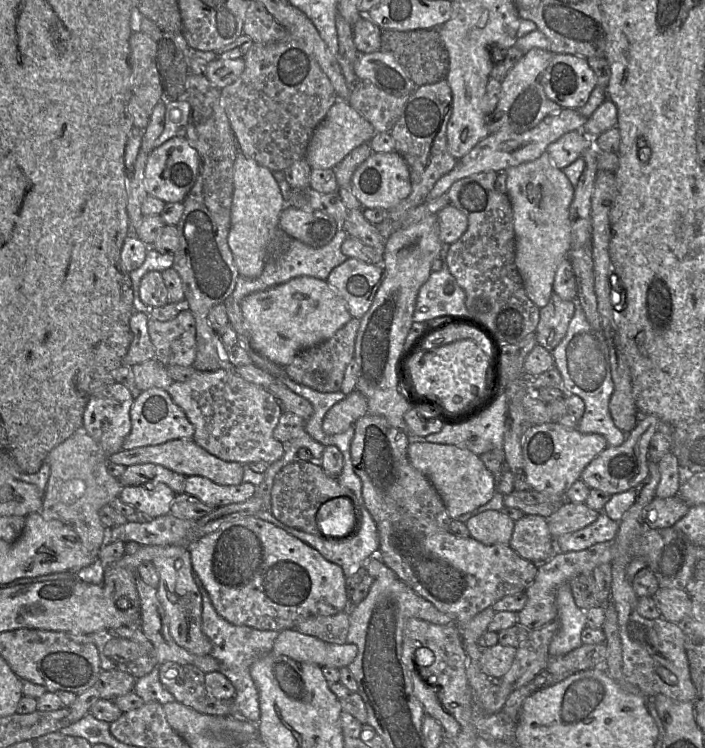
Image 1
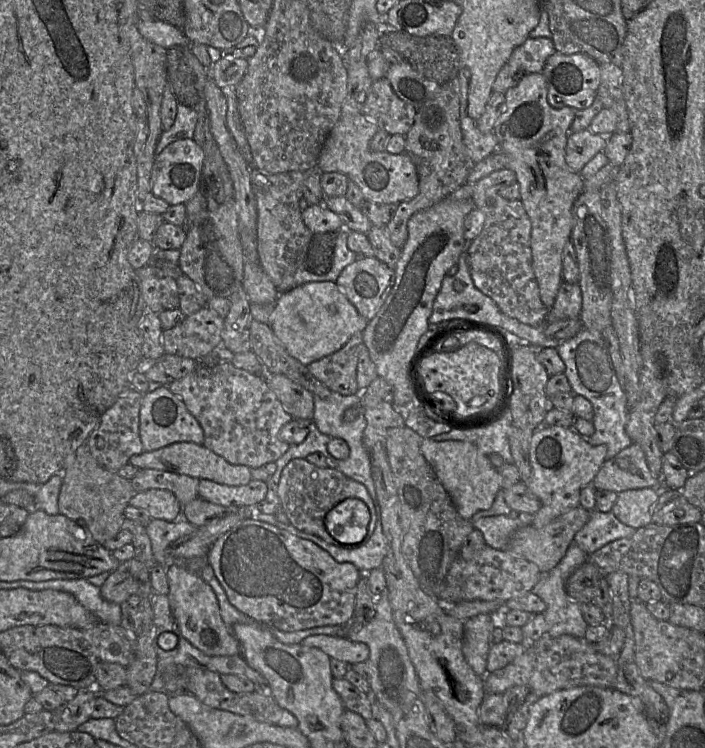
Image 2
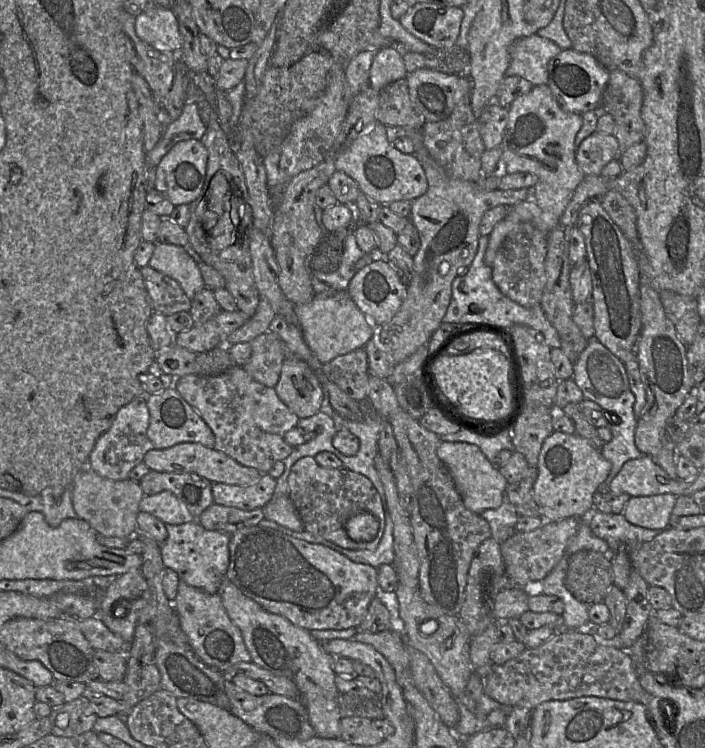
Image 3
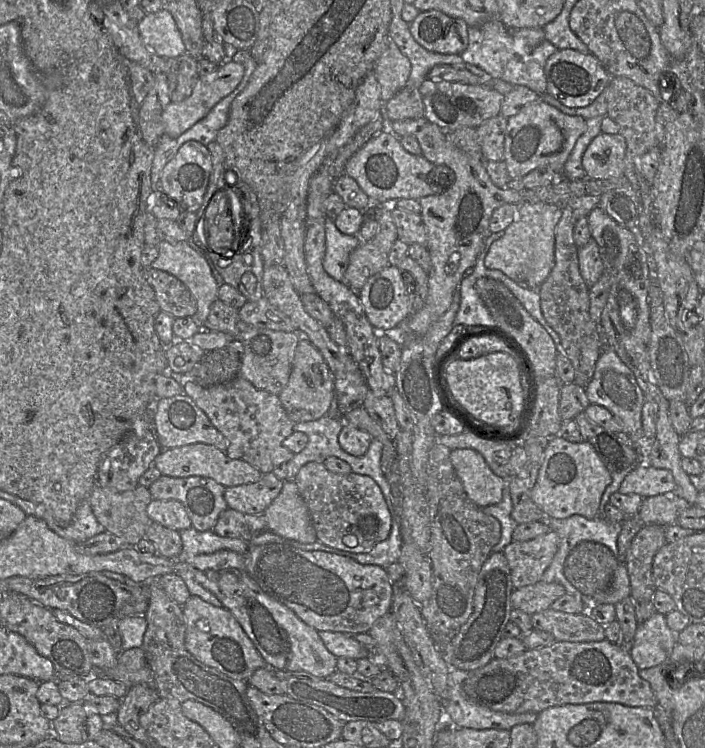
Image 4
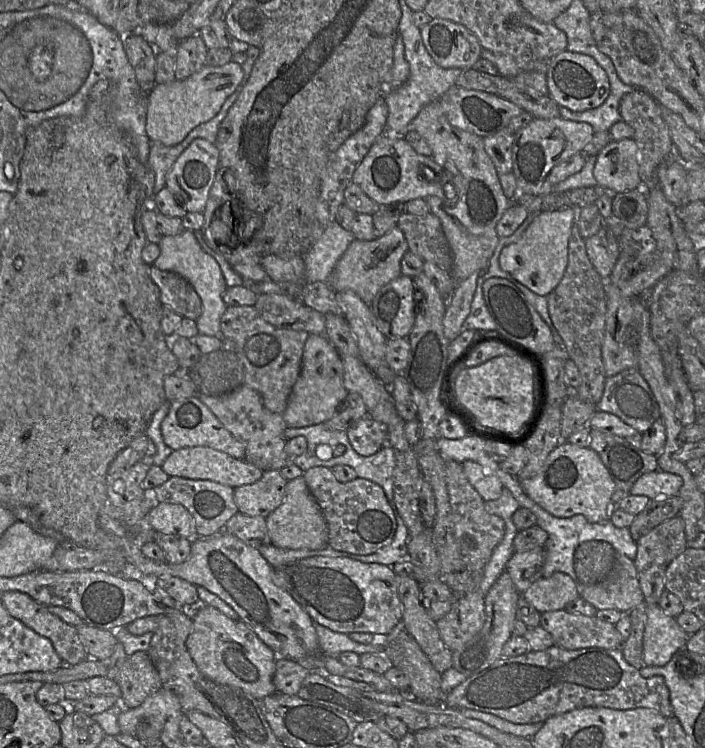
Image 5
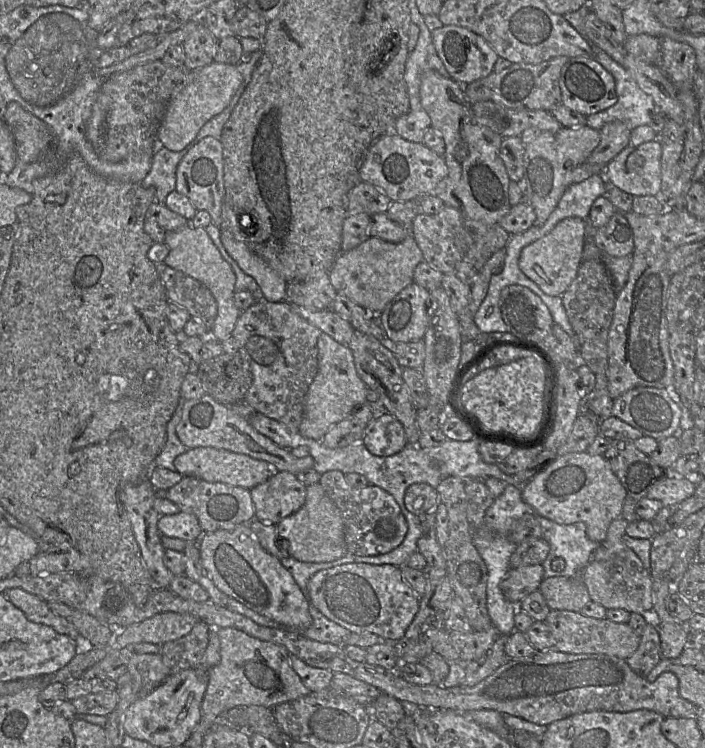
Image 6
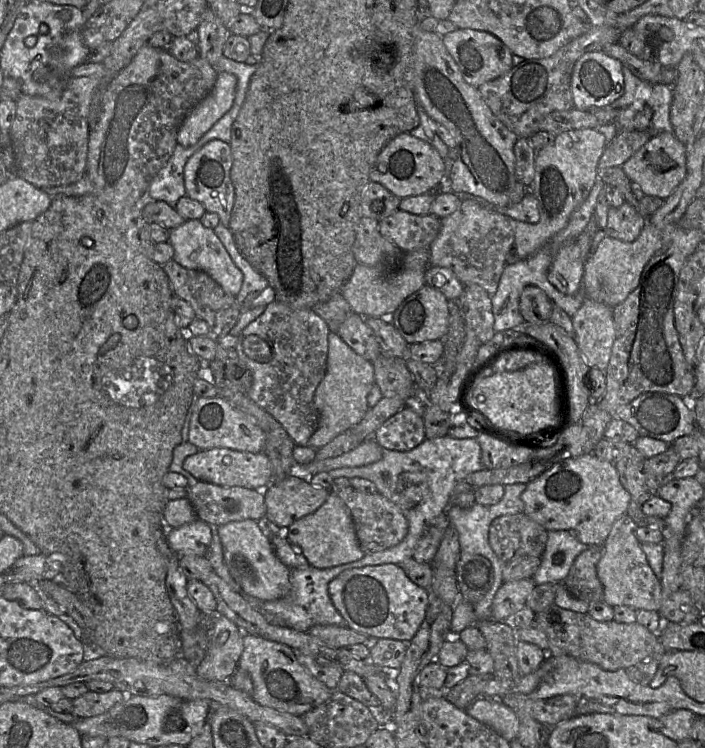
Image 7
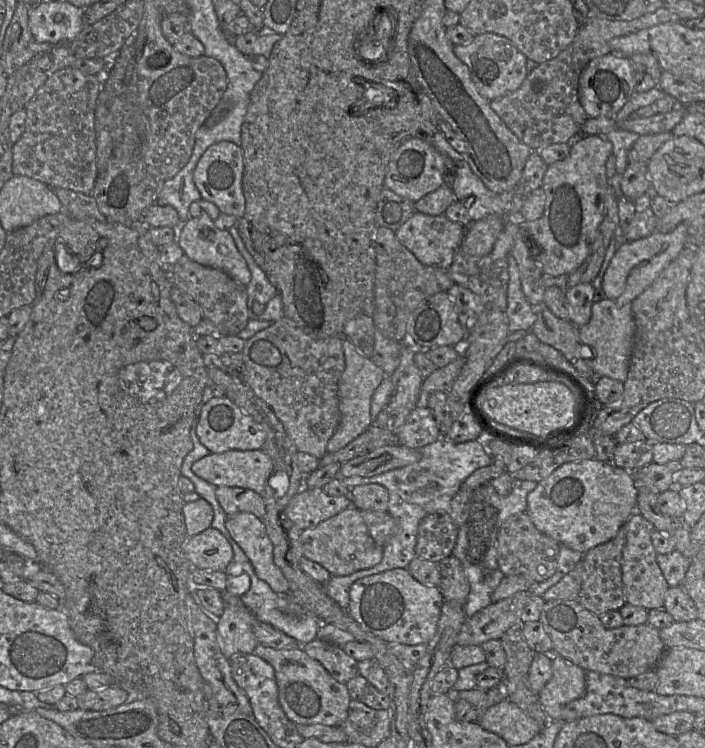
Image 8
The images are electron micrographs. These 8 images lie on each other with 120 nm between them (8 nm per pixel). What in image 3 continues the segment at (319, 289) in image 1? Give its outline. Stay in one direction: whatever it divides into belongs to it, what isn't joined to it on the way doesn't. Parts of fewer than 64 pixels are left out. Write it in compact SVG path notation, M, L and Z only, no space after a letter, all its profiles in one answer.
M331 289L316 293L309 303L295 305L294 309L305 342L322 364L365 348L374 336L374 325L358 309L346 290Z

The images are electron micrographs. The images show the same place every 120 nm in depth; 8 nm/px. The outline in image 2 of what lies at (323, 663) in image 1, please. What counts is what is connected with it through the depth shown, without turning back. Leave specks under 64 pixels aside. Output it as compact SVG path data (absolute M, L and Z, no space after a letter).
M312 635L304 638L301 645L314 647L325 652L330 658L349 665L364 662L369 658L369 647L362 642L353 642L347 637Z

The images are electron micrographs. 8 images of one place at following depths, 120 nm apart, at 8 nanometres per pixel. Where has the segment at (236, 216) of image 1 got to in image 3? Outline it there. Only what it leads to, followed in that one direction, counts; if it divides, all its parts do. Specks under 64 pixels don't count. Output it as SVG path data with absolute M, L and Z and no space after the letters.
M261 297L254 316L227 338L226 345L251 343L256 337L266 332L274 317L275 313L271 304L267 299Z

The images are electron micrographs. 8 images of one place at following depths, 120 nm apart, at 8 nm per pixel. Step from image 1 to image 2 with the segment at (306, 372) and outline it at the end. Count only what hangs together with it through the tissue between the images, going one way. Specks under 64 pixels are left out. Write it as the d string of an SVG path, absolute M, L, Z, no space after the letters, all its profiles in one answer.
M362 332L354 334L338 351L307 365L310 373L332 392L353 395L359 390L357 364L363 342Z

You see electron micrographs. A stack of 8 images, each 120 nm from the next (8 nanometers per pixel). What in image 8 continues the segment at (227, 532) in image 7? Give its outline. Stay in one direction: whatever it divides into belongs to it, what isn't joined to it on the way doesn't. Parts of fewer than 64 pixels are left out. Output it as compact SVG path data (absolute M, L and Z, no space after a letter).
M241 512L227 516L225 522L230 537L241 547L257 576L278 594L290 593L290 585L282 570L275 564L273 544L263 519Z

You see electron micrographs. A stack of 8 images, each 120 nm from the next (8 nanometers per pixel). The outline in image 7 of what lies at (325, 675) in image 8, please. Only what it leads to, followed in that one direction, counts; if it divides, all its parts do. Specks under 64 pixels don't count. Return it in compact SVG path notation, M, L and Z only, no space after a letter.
M244 634L243 652L237 663L238 669L250 676L253 684L251 697L256 703L294 716L301 717L327 702L333 692L298 661L298 653L291 647L257 635Z

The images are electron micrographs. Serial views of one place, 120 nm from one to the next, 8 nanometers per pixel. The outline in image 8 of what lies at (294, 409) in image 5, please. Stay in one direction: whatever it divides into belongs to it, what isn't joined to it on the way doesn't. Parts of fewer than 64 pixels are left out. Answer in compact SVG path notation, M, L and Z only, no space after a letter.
M343 338L342 347L345 358L345 369L341 375L338 389L340 422L335 433L328 441L328 453L335 452L345 447L372 425L372 396L386 377L384 370L377 366L370 357L362 354L347 338Z

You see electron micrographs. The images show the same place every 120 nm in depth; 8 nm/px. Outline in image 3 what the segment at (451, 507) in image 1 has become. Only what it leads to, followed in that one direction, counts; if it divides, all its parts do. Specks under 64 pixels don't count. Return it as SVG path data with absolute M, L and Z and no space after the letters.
M442 442L437 448L437 455L448 468L468 510L480 515L485 510L497 509L501 505L508 482L500 474L499 468L492 466L479 447L464 442Z

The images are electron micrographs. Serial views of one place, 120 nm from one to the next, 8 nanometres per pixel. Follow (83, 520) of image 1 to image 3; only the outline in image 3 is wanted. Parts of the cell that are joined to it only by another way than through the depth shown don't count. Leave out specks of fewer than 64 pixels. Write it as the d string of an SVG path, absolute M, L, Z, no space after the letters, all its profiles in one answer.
M84 469L71 486L72 505L78 518L88 522L97 535L130 539L138 532L139 502L144 496L139 482L131 479L113 481L91 469Z

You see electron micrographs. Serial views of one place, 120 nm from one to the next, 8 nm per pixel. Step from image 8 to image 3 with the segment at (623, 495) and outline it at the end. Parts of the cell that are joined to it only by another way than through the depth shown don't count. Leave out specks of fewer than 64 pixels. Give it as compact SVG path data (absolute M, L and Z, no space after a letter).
M553 431L544 440L539 452L537 476L533 485L533 499L539 508L540 517L545 521L569 517L587 521L587 516L594 510L594 494L610 471L610 462L586 439L576 433Z

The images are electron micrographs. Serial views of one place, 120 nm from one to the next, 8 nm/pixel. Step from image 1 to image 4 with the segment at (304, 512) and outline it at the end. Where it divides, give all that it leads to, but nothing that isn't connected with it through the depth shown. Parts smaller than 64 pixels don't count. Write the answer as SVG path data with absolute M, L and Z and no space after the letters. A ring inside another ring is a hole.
M309 462L300 468L294 482L307 505L317 541L339 550L368 553L389 537L392 516L380 487L371 477L353 472L336 474L323 463ZM346 535L356 536L358 545L346 545L343 541Z

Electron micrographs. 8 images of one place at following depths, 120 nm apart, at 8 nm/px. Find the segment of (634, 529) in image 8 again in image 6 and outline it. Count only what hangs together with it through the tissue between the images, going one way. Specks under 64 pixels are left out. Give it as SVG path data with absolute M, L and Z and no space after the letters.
M623 517L613 520L602 546L594 559L583 570L581 581L586 586L592 602L609 609L623 609L630 613L650 611L653 608L652 588L654 579L635 552L624 542L628 525Z

